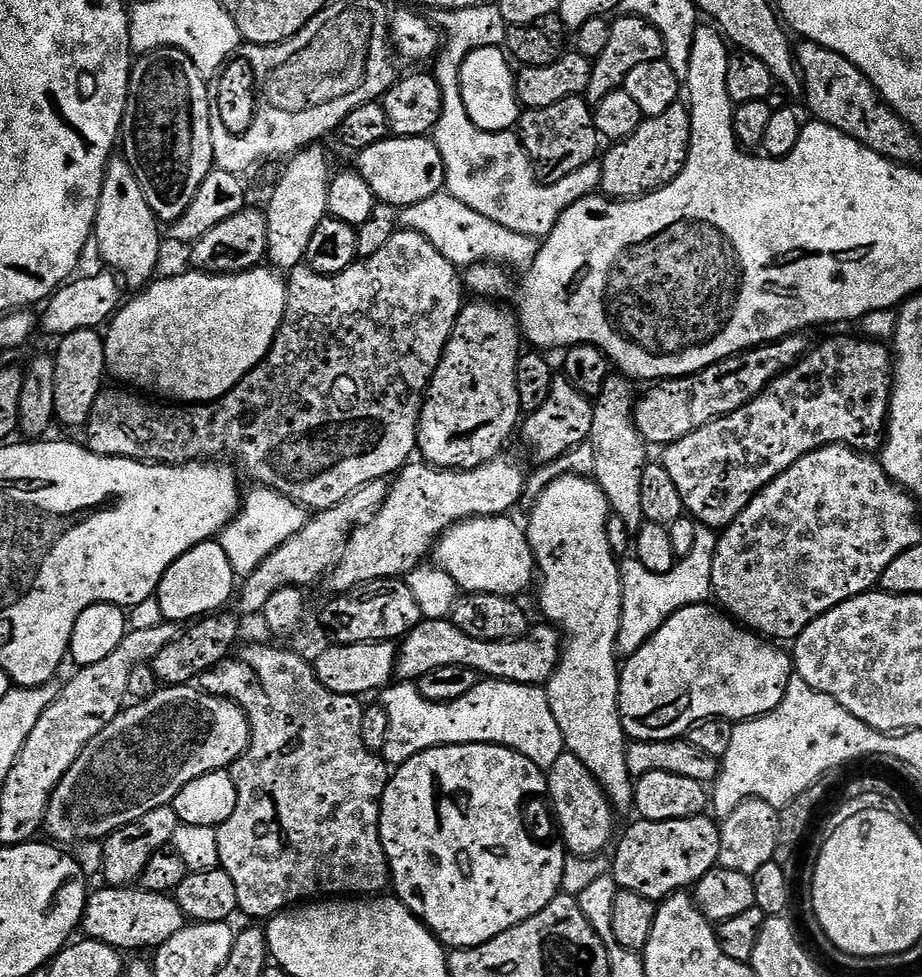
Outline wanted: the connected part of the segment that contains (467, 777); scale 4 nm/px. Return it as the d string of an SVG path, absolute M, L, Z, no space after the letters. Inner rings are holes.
M444 744L440 748L431 748L425 752L418 753L414 758L410 758L405 764L399 765L391 773L388 785L384 791L384 800L380 803L380 844L384 848L384 853L388 859L388 871L390 873L390 884L394 889L394 895L397 900L411 910L415 916L420 919L424 925L428 927L430 931L436 936L437 940L444 945L445 949L448 950L459 950L461 948L477 948L482 946L486 942L490 942L490 938L498 938L498 934L506 934L506 930L510 930L514 926L518 926L526 918L534 918L534 914L538 914L538 910L542 910L547 906L549 902L554 899L555 896L561 895L562 872L563 862L566 855L566 849L563 843L555 842L556 844L539 844L538 841L532 840L530 833L524 829L524 823L528 820L528 815L539 806L540 803L545 803L548 800L548 778L545 769L534 766L534 762L530 762L530 758L526 758L522 754L518 754L514 750L509 748L503 748L501 744Z

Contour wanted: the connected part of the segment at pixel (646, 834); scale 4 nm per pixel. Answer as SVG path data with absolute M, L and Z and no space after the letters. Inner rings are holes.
M711 815L683 817L681 820L650 821L637 819L637 824L632 824L624 832L624 837L617 839L614 844L616 854L611 857L610 875L616 880L619 889L633 891L643 898L655 902L683 893L691 889L711 868L717 867L719 858L720 827Z

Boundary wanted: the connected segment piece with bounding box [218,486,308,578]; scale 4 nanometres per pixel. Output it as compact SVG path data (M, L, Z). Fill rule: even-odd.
M258 486L251 490L249 495L245 495L235 519L224 528L218 540L240 578L250 575L282 542L296 534L308 519L307 509L272 488Z

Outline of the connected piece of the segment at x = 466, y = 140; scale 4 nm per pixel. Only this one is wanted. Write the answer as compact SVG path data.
M482 2L469 8L440 10L435 13L434 23L442 33L440 51L434 57L434 75L442 90L442 114L430 133L430 139L438 146L438 154L442 154L446 192L470 206L475 213L517 234L535 238L549 236L558 218L570 205L599 189L599 163L582 166L574 170L574 174L553 184L541 184L515 131L487 132L470 120L460 89L463 63L472 51L500 46L508 39L510 26L495 3Z

